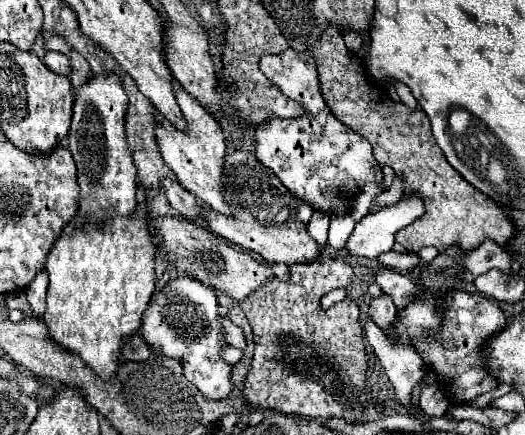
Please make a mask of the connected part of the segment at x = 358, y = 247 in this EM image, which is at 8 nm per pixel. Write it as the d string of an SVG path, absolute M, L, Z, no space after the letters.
M409 194L393 206L385 206L373 214L367 214L353 230L345 250L355 256L377 258L389 252L395 244L395 234L419 220L425 214L425 206L419 194Z

